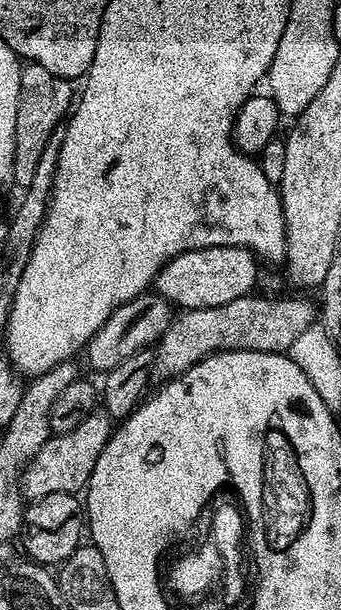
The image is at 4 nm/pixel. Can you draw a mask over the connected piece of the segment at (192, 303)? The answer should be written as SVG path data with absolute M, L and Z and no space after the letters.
M247 247L184 251L163 265L155 280L155 291L177 309L211 309L215 305L227 305L227 301L235 301L235 297L250 294L256 288L253 286L257 283L257 267L259 260Z

